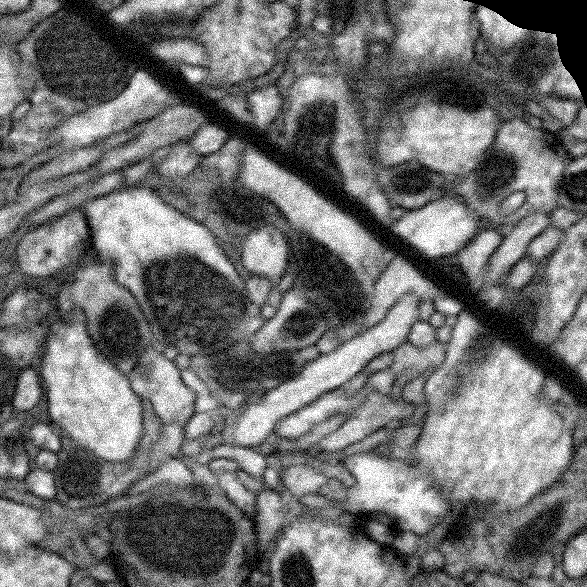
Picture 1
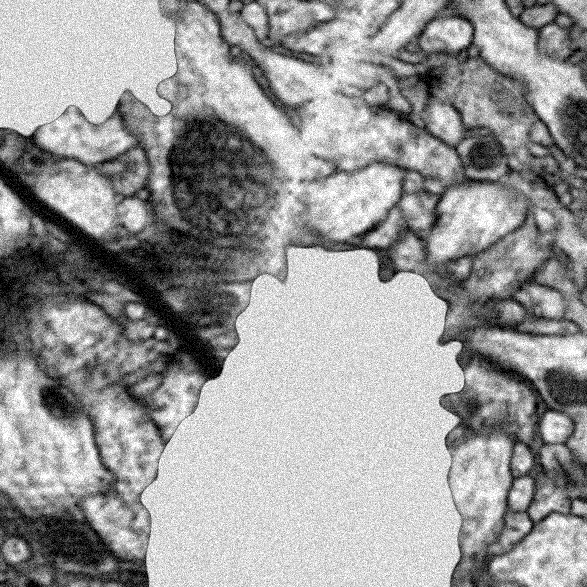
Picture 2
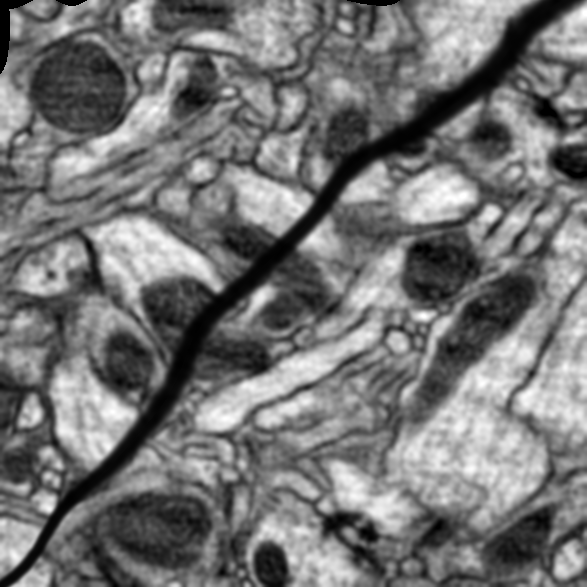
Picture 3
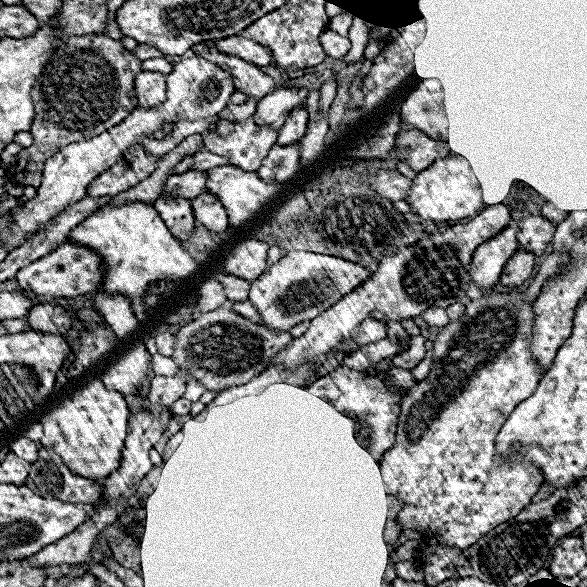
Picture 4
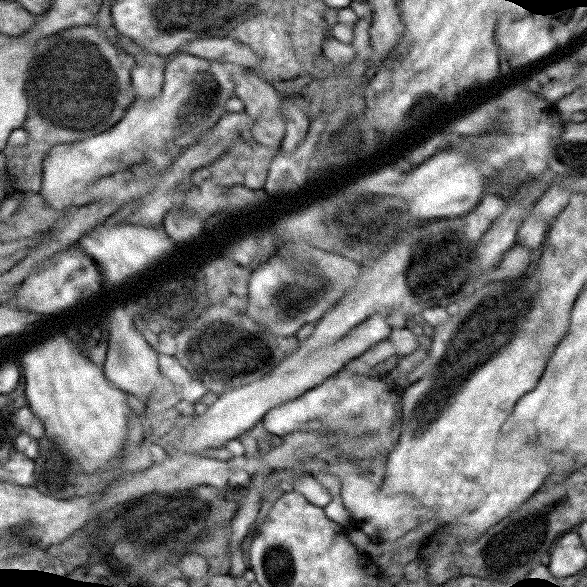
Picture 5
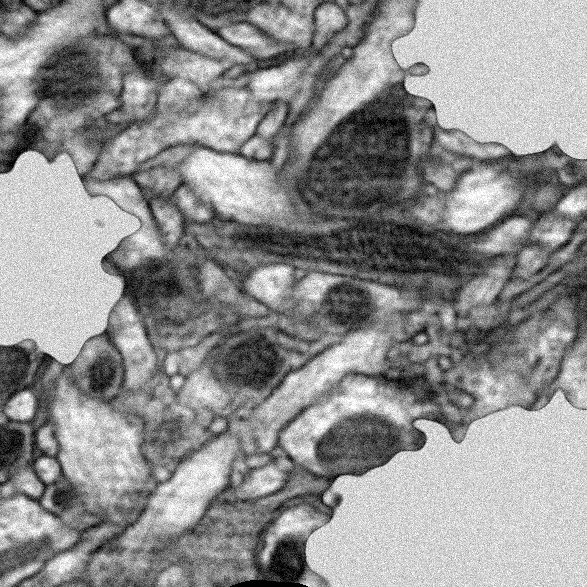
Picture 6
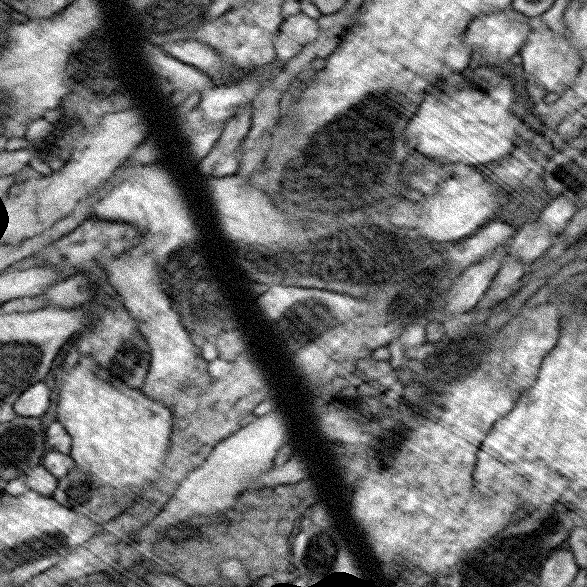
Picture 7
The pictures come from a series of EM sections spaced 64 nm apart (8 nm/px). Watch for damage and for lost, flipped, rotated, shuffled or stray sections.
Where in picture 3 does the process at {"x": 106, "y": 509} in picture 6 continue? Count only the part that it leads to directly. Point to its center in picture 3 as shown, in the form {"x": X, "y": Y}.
{"x": 100, "y": 432}

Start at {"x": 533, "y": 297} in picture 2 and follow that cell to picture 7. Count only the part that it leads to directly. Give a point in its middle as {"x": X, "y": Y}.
{"x": 28, "y": 283}

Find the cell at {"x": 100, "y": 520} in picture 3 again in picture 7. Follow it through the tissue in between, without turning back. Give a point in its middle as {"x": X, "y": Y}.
{"x": 256, "y": 529}

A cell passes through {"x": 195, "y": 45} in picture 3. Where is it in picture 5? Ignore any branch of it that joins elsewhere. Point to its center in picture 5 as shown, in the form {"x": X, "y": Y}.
{"x": 236, "y": 52}

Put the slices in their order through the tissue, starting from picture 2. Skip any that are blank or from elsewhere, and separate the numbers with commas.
2, 6, 7, 4, 5, 3, 1

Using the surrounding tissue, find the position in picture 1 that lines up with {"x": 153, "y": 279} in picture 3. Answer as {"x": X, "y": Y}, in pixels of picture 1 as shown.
{"x": 148, "y": 251}

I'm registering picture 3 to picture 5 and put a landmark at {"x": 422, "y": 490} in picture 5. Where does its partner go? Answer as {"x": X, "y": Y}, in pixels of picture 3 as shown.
{"x": 417, "y": 489}

